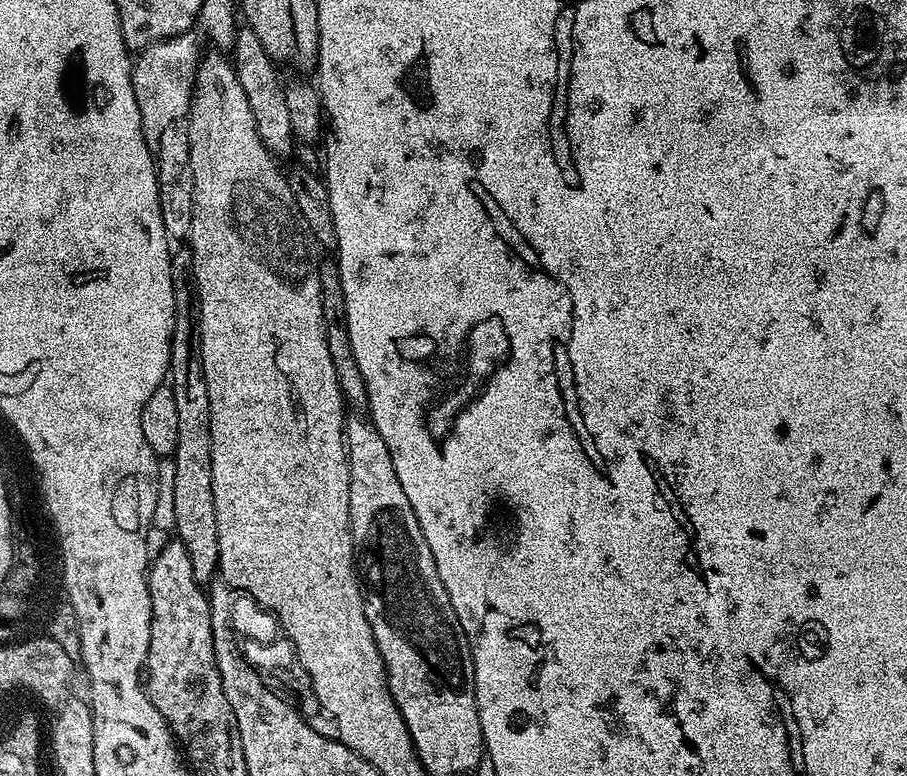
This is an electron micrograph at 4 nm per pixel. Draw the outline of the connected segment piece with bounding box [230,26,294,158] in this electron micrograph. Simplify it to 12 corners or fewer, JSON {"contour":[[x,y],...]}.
{"contour":[[244,26],[230,49],[258,138],[273,157],[294,137],[281,69]]}

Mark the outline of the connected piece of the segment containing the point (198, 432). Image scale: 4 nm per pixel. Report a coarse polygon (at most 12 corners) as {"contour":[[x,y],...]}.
{"contour":[[191,251],[172,252],[175,539],[220,566]]}

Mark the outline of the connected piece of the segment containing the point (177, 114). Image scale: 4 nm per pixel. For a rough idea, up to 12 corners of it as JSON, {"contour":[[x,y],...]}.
{"contour":[[195,35],[139,49],[132,65],[149,148],[192,110]]}

